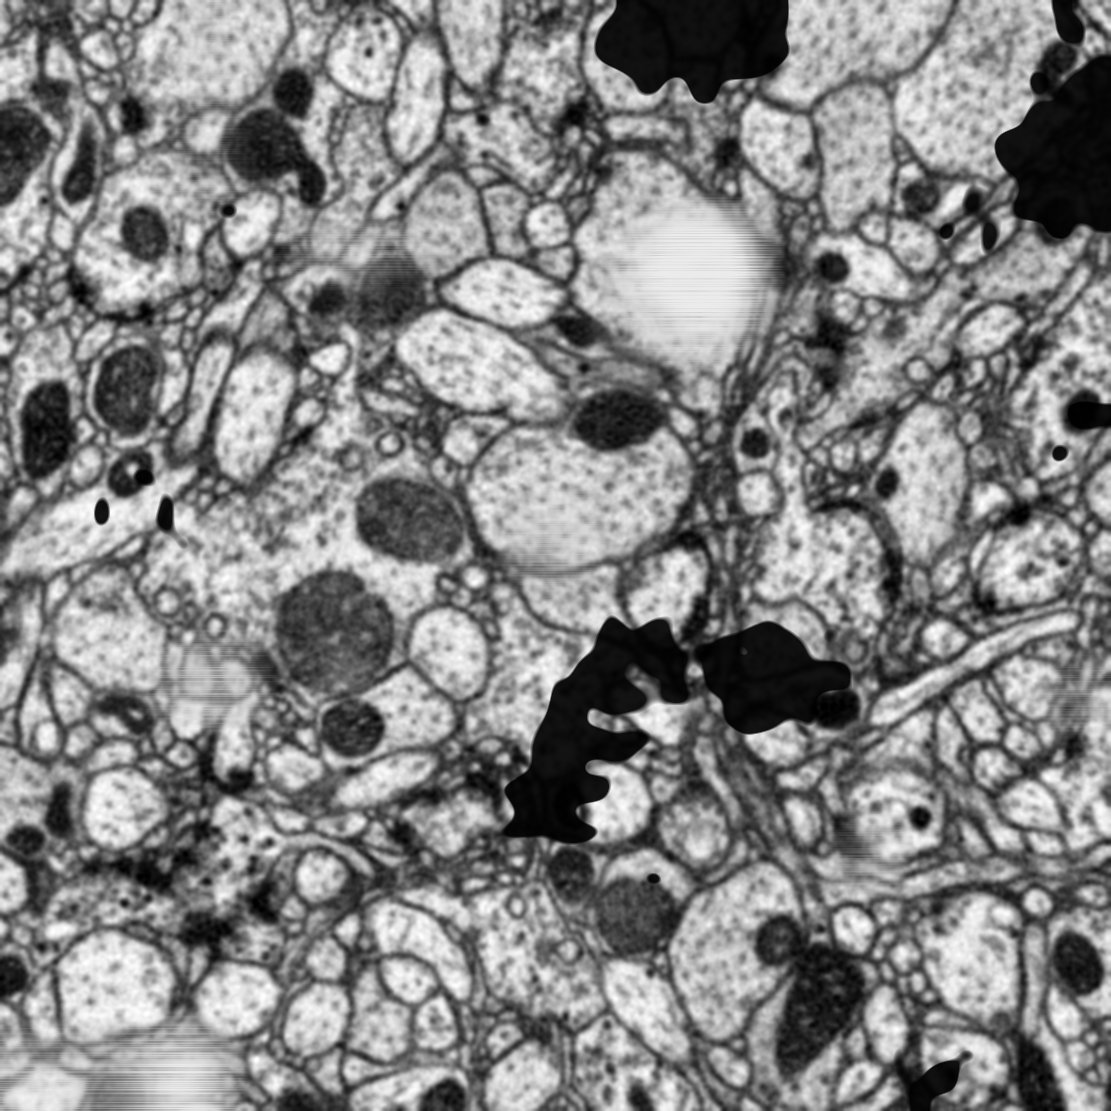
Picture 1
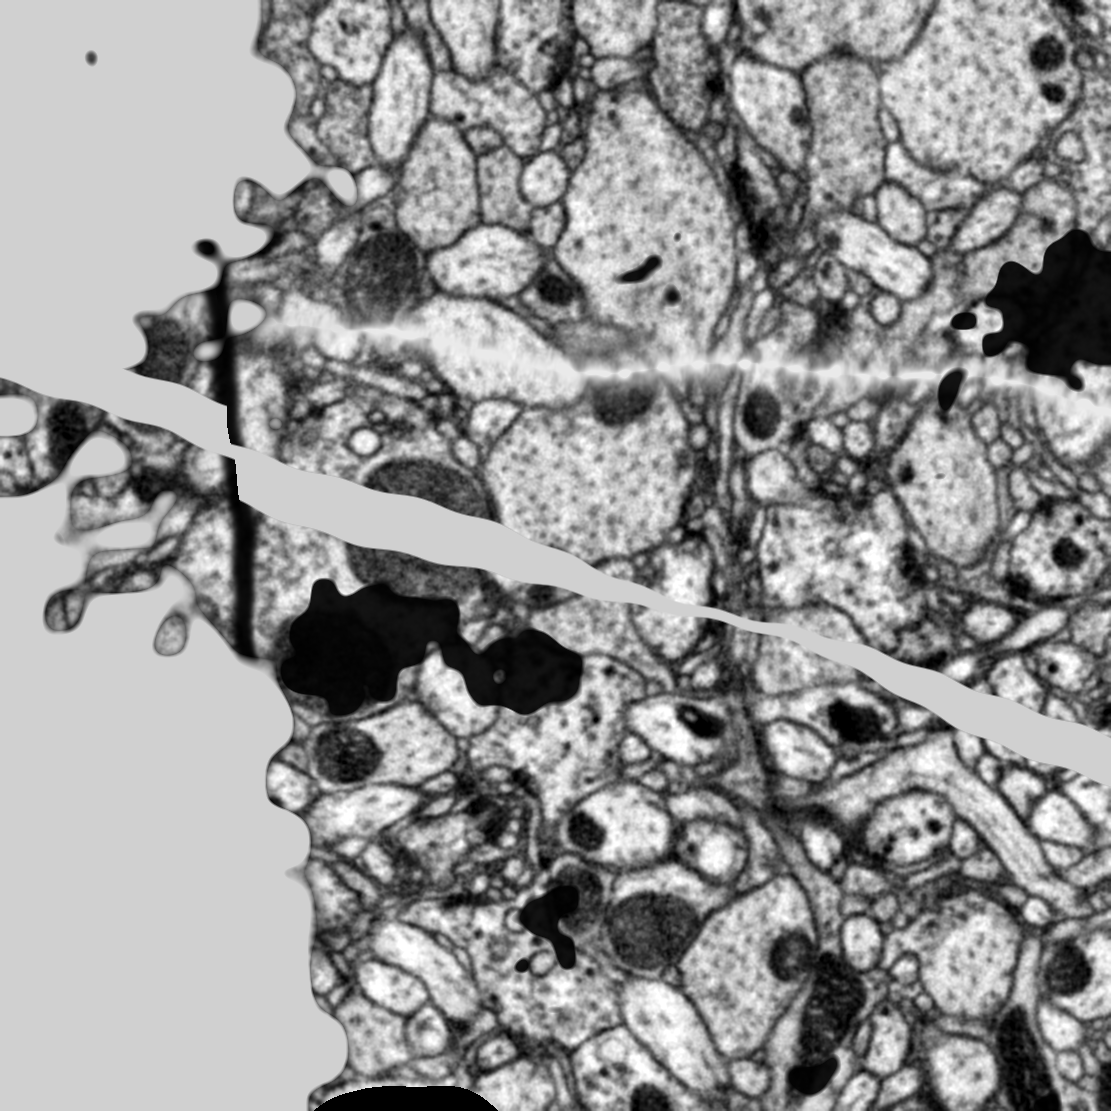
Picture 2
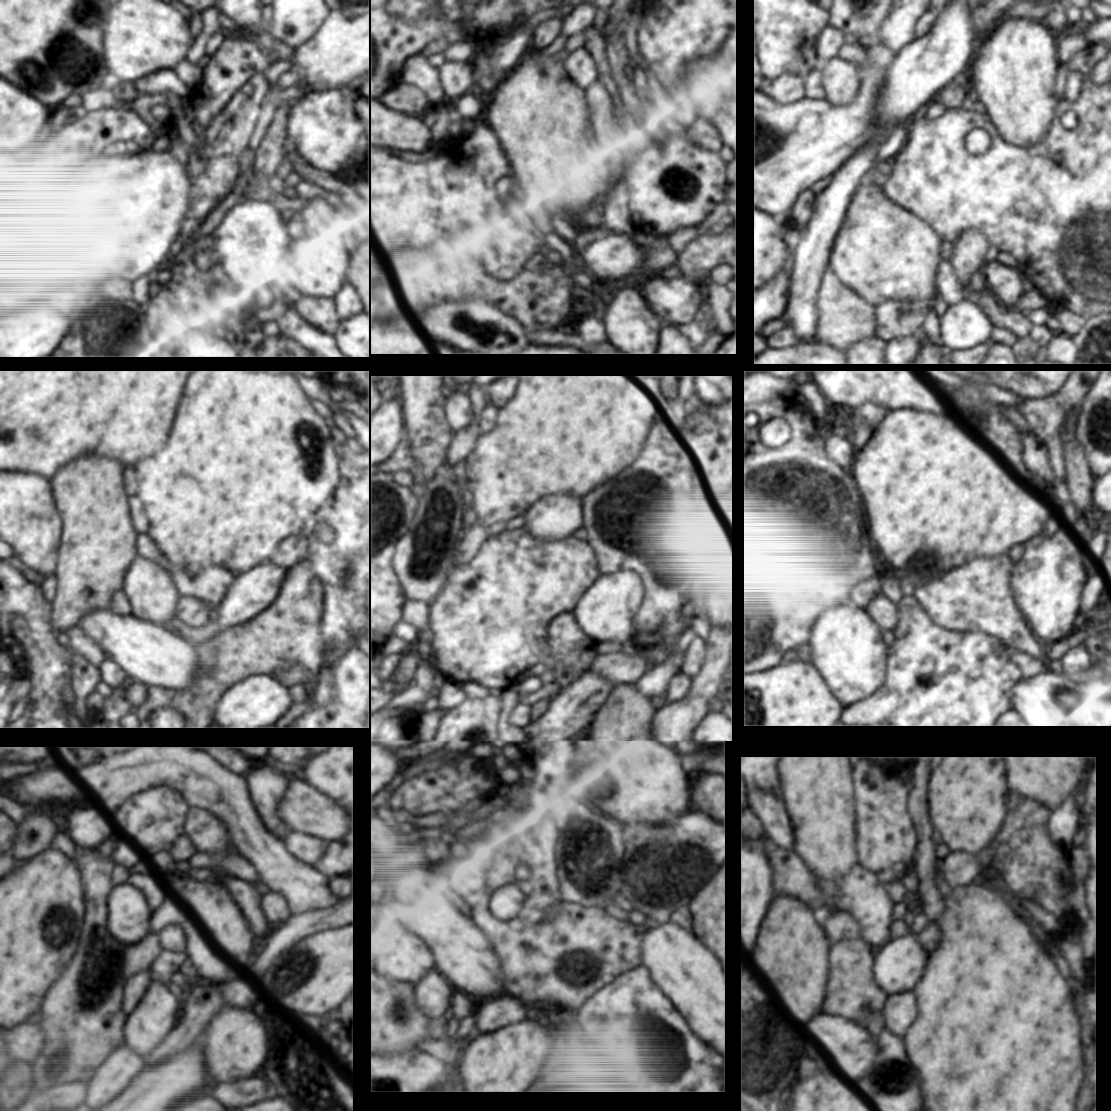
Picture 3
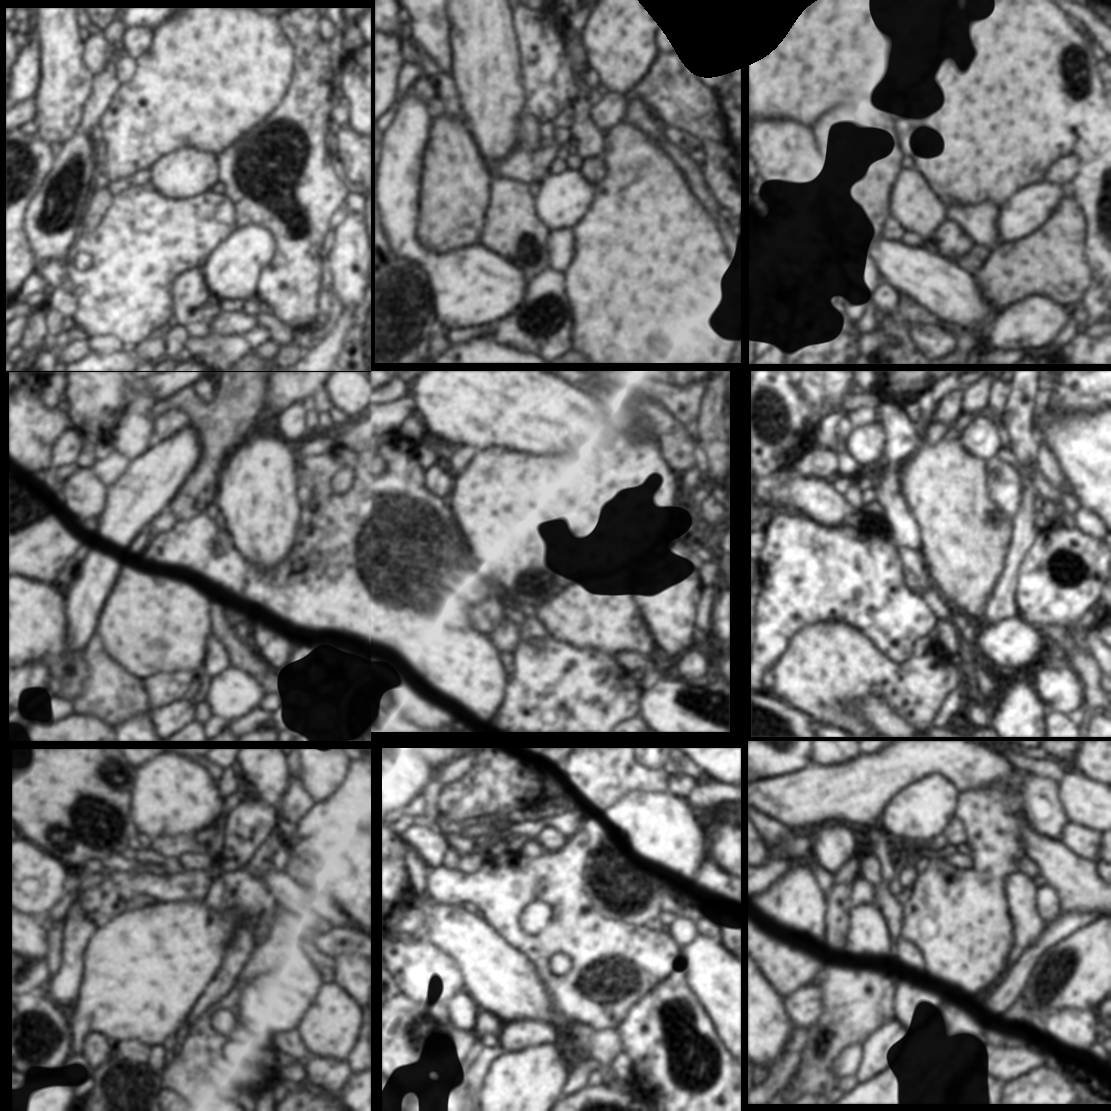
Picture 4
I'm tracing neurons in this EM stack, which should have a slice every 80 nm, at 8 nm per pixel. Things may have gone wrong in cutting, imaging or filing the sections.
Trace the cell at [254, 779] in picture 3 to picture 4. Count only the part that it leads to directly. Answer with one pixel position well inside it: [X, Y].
[1044, 811]

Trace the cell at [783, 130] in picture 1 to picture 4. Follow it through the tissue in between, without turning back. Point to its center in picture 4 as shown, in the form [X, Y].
[786, 155]

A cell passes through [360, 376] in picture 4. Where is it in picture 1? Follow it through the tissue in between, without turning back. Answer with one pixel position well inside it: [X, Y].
[333, 359]

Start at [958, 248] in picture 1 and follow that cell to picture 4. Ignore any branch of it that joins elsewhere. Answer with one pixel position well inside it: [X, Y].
[1028, 209]

